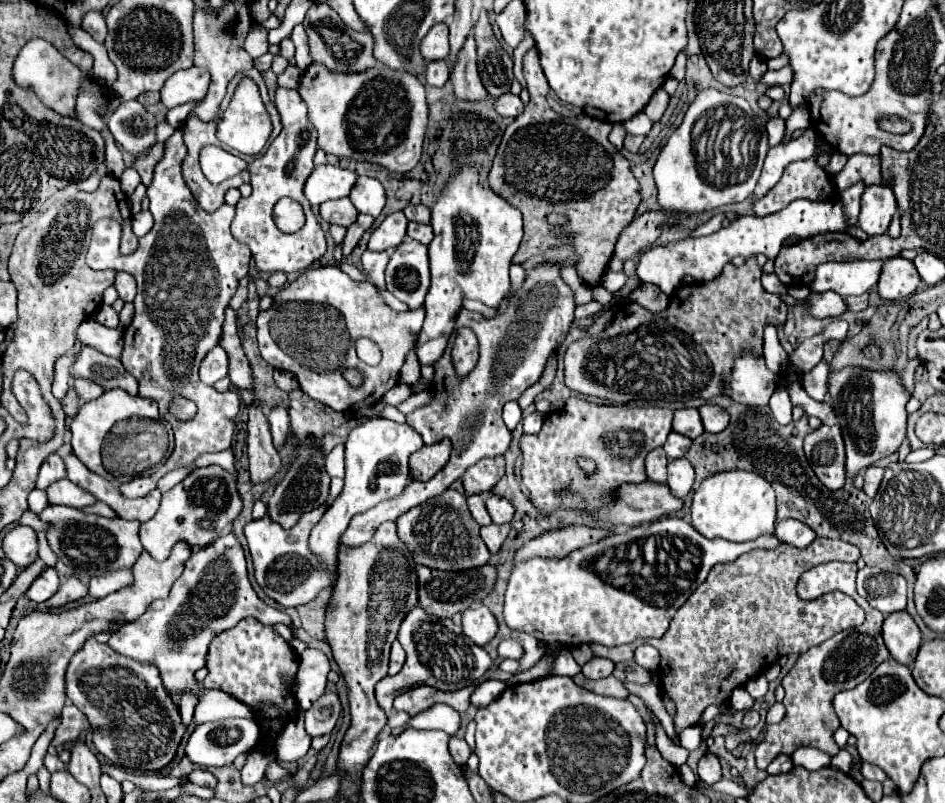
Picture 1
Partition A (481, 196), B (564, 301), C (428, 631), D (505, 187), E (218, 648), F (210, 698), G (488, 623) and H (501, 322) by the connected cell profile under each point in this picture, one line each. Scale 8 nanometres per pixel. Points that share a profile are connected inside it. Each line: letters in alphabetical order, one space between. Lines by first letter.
A
B H
C
D
E
F
G

